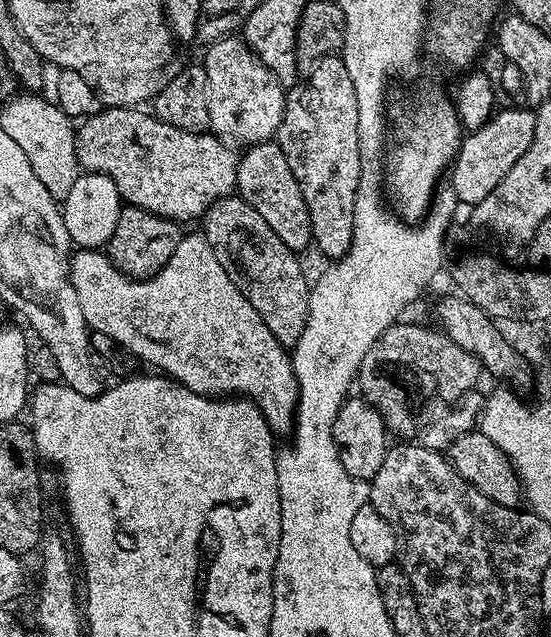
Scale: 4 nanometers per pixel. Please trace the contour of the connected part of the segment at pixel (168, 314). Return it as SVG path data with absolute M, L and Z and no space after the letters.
M182 235L179 246L175 246L175 254L171 254L171 262L167 262L167 266L163 266L163 270L159 270L154 276L149 276L145 280L134 280L133 277L122 274L109 261L109 257L104 251L82 248L70 255L69 281L71 286L75 286L75 294L79 298L79 307L83 310L83 318L92 331L99 334L111 334L111 338L115 338L115 342L119 342L119 346L123 346L131 354L135 354L142 365L150 364L153 367L150 369L176 380L184 388L190 388L192 392L197 392L201 396L252 400L253 405L265 415L265 420L269 423L269 428L274 434L278 437L288 437L292 433L293 421L297 419L297 375L293 369L293 357L278 342L275 334L271 334L271 330L267 330L267 322L263 322L263 318L259 318L259 314L255 314L255 306L251 306L251 302L247 302L247 298L243 298L243 294L235 286L235 282L231 282L231 278L227 278L227 270L223 270L223 266L219 266L219 258L215 258L204 235Z

